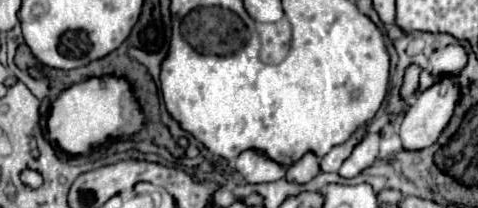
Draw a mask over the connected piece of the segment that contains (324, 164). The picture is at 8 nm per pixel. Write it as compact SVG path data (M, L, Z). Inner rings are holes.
M361 133L351 135L343 145L333 147L325 157L321 157L321 171L339 171L341 163L349 157L349 153L353 151L353 147L357 145L357 137L361 137Z

